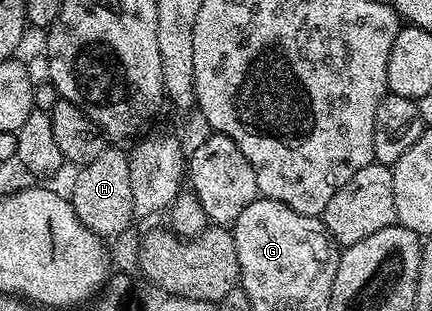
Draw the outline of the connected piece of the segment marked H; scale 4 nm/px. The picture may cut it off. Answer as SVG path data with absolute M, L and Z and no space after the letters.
M118 146L106 147L95 160L81 165L77 169L78 177L74 180L74 189L68 192L68 199L76 212L76 218L80 218L80 222L84 222L88 230L103 238L120 235L129 226L130 220L135 219L129 177L129 155L114 147Z

